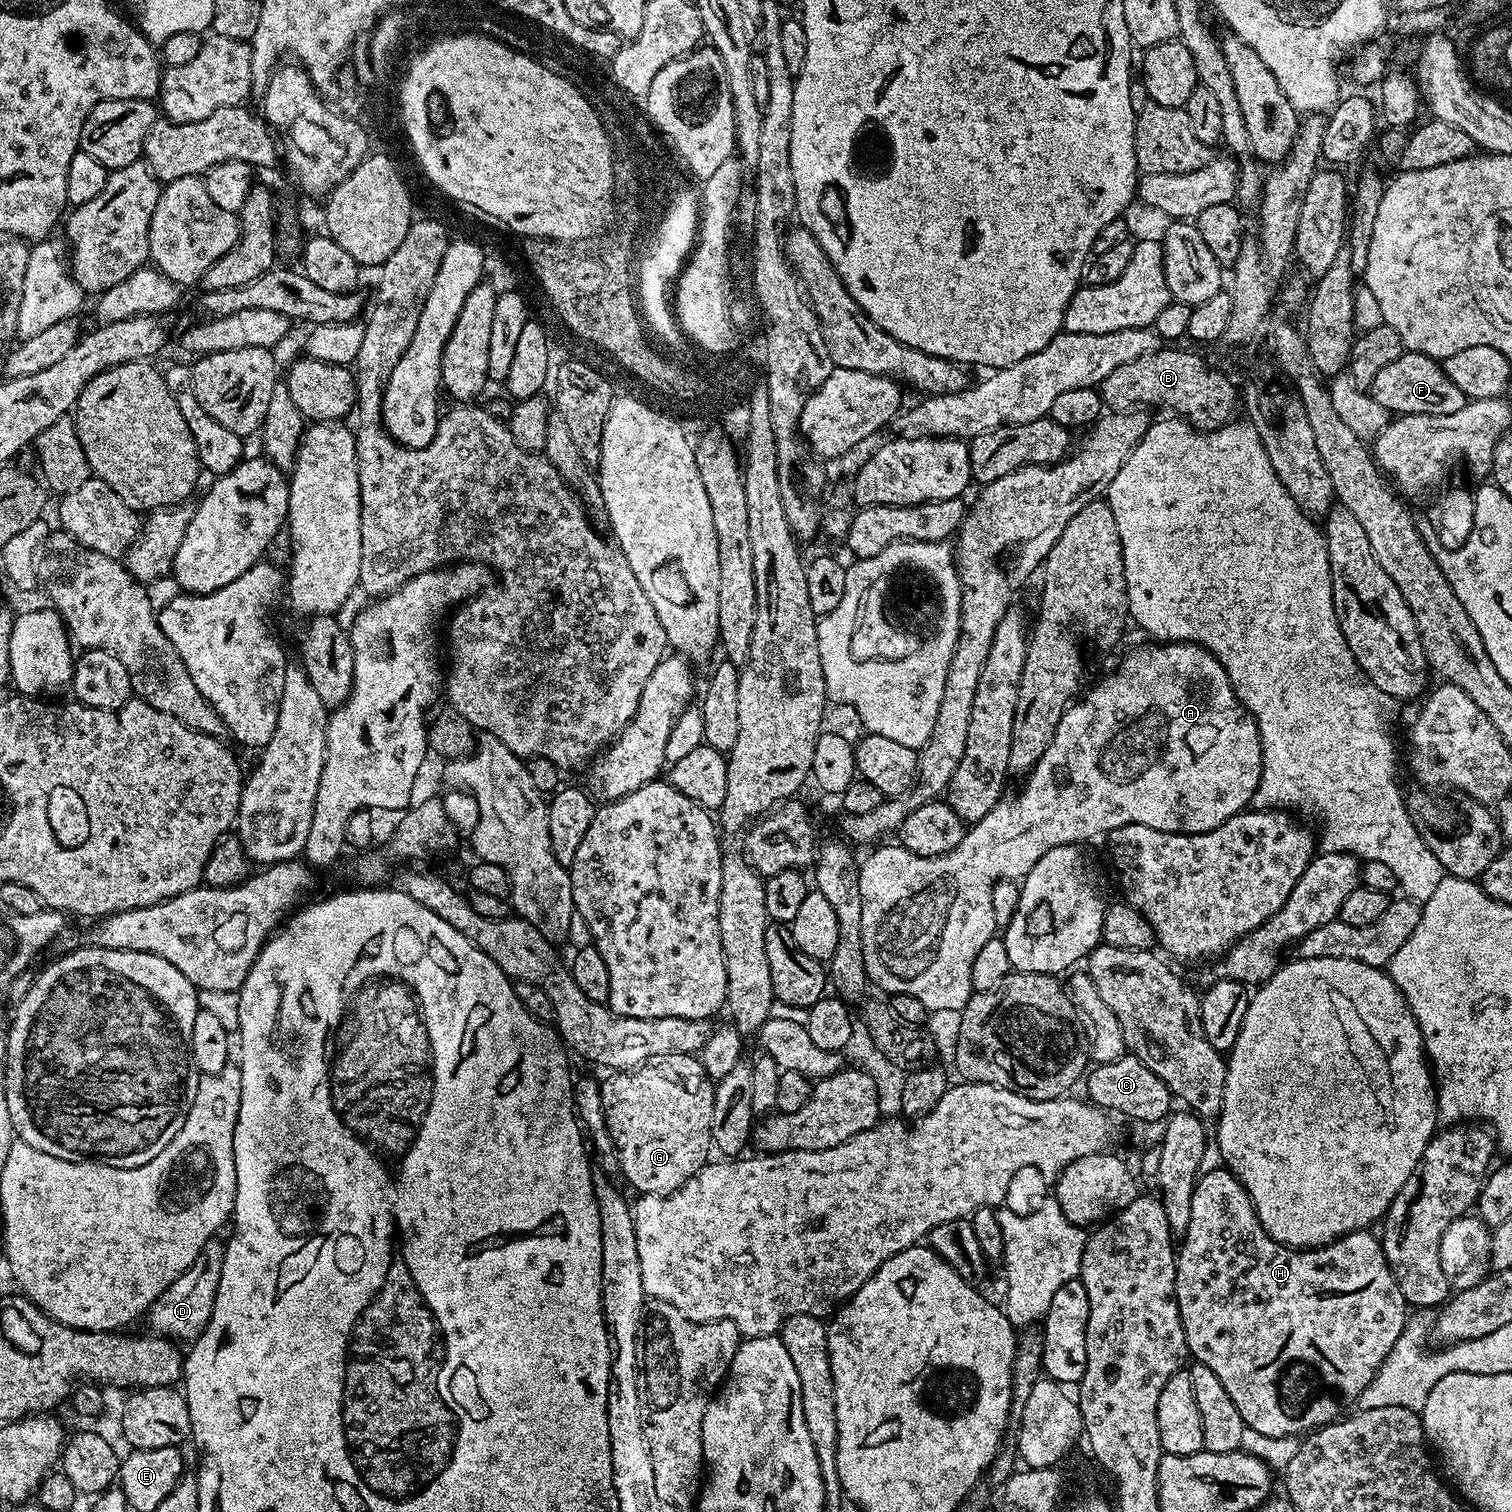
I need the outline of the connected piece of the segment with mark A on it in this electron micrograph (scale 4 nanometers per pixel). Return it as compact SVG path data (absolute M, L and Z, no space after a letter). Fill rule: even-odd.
M1148 642L1148 645L1146 645L1146 646L1145 646L1145 648L1136 648L1136 649L1134 649L1134 650L1133 650L1133 652L1132 652L1132 653L1130 653L1130 654L1129 654L1129 656L1128 656L1128 657L1126 657L1126 658L1125 658L1125 660L1124 660L1124 661L1122 661L1122 662L1121 662L1121 664L1120 664L1120 665L1118 665L1118 666L1117 666L1117 668L1116 668L1116 673L1114 673L1114 674L1113 674L1113 676L1108 676L1108 677L1106 677L1106 678L1105 678L1105 680L1104 680L1104 681L1102 681L1102 682L1101 682L1101 684L1096 684L1096 685L1094 685L1094 686L1093 686L1093 688L1092 688L1092 689L1090 689L1090 688L1091 688L1091 687L1089 687L1089 688L1088 688L1088 689L1087 689L1087 691L1085 691L1085 692L1084 692L1084 693L1083 693L1083 695L1081 695L1081 696L1080 696L1080 697L1079 697L1079 699L1077 699L1077 700L1076 700L1076 701L1075 701L1075 703L1073 703L1073 705L1072 705L1072 707L1070 707L1070 708L1068 708L1068 709L1066 709L1066 711L1065 711L1065 712L1064 712L1064 717L1063 717L1063 718L1062 718L1062 722L1058 722L1058 730L1054 730L1054 742L1050 742L1050 746L1046 746L1046 754L1042 754L1042 758L1038 758L1038 762L1037 762L1037 763L1036 763L1036 766L1035 766L1035 768L1033 768L1033 769L1032 769L1032 771L1031 771L1031 772L1029 772L1029 773L1028 773L1028 775L1027 775L1027 777L1026 777L1026 779L1025 779L1025 780L1024 780L1024 781L1023 781L1023 783L1021 783L1021 784L1024 784L1024 783L1025 783L1025 784L1024 784L1024 785L1022 785L1022 786L1021 786L1021 788L1020 788L1020 793L1018 793L1018 794L1017 794L1017 796L1012 796L1012 797L1010 797L1010 796L1011 796L1011 795L1009 795L1009 796L1008 796L1008 797L1007 797L1007 798L1002 798L1002 799L1000 799L1000 800L999 800L999 801L998 801L998 802L997 802L997 804L996 804L996 805L995 805L995 806L994 806L994 810L990 810L990 814L986 814L986 818L982 818L982 819L981 819L981 820L980 820L980 821L978 821L978 823L977 823L977 824L974 824L974 825L971 825L971 827L969 827L969 828L968 828L968 829L967 829L967 831L965 831L965 833L964 833L964 837L963 837L963 838L962 838L962 842L958 842L958 846L954 846L954 850L950 850L950 851L949 851L949 852L948 852L948 855L946 855L946 856L919 856L919 855L918 855L918 854L914 854L914 853L913 853L913 852L911 852L911 851L910 851L910 850L906 850L906 849L905 849L905 848L903 848L903 846L895 846L895 847L896 847L896 848L880 848L880 847L877 847L877 848L876 848L876 849L875 849L875 850L872 850L872 851L876 851L876 850L877 850L877 852L872 852L872 853L870 853L870 854L869 854L869 856L868 856L868 857L866 857L866 858L865 858L865 857L863 857L863 860L862 860L862 863L861 863L861 865L860 865L860 889L861 889L861 890L862 890L862 954L863 954L863 955L864 955L864 969L865 969L865 970L866 970L866 971L867 971L867 972L868 972L868 978L869 978L869 981L871 981L871 983L872 983L872 984L873 984L873 985L875 985L875 987L876 987L876 984L877 984L877 986L878 986L878 987L880 987L880 988L885 988L885 990L886 990L886 991L888 991L888 994L910 994L910 995L911 995L911 996L913 996L913 997L914 997L914 998L918 998L918 1002L922 1002L922 1006L926 1006L926 1007L927 1007L927 1008L928 1008L928 1009L930 1009L930 1010L931 1010L931 1011L932 1011L932 1012L933 1012L933 1013L936 1013L936 1012L953 1012L953 1014L956 1014L956 1013L959 1013L959 1012L960 1012L960 1011L961 1011L961 1010L962 1010L962 1009L963 1009L963 1008L964 1008L964 1007L965 1007L965 1006L967 1006L967 1004L968 1004L968 999L969 999L969 998L970 998L970 997L972 997L972 994L973 994L973 990L972 990L972 979L971 979L971 978L970 978L970 970L971 970L971 969L972 969L972 967L973 967L973 966L974 966L974 957L975 957L975 956L977 956L977 955L978 955L978 950L982 950L982 946L986 946L986 942L990 942L990 938L991 938L991 937L992 937L992 936L995 936L995 935L997 935L997 932L998 932L998 925L997 925L997 922L996 922L996 919L995 919L995 918L994 918L994 898L993 898L993 897L992 897L992 895L993 895L993 894L994 894L994 886L995 886L995 885L996 885L996 884L997 884L997 882L999 882L999 880L1015 880L1015 881L1019 881L1019 880L1020 880L1020 879L1021 879L1021 878L1022 878L1022 877L1023 877L1023 876L1025 876L1025 875L1026 875L1026 874L1030 874L1030 870L1034 870L1034 862L1038 862L1038 858L1042 858L1042 854L1046 854L1046 850L1054 850L1054 846L1066 846L1066 845L1067 845L1067 844L1079 844L1079 845L1083 845L1083 844L1084 844L1084 843L1085 843L1085 841L1084 841L1084 840L1092 840L1092 839L1094 839L1094 838L1095 838L1095 836L1100 836L1100 835L1102 835L1102 834L1103 834L1103 832L1104 832L1104 835L1105 835L1105 834L1111 834L1111 833L1112 833L1112 831L1113 831L1113 830L1114 830L1114 829L1116 829L1116 828L1121 828L1121 827L1122 827L1122 826L1126 826L1126 825L1127 825L1127 824L1141 824L1141 825L1142 825L1142 826L1150 826L1150 827L1151 827L1151 828L1153 828L1153 829L1154 829L1154 830L1162 830L1162 831L1163 831L1163 832L1205 832L1205 831L1206 831L1206 830L1214 830L1214 829L1215 829L1215 828L1217 828L1217 827L1218 827L1218 826L1222 826L1222 822L1226 822L1226 821L1227 821L1227 820L1229 820L1229 818L1231 818L1231 817L1232 817L1232 816L1236 816L1236 815L1237 815L1237 814L1239 814L1239 813L1240 813L1240 812L1243 812L1243 811L1245 811L1245 809L1247 809L1247 808L1248 808L1248 807L1249 807L1249 805L1251 805L1251 802L1252 802L1252 795L1254 795L1254 793L1256 793L1256 791L1257 791L1257 790L1258 790L1258 786L1259 786L1259 785L1260 785L1260 779L1261 779L1261 778L1262 778L1262 742L1261 742L1261 741L1260 741L1260 731L1259 731L1259 730L1258 730L1258 726L1257 726L1257 725L1256 725L1256 719L1255 719L1255 718L1253 718L1253 717L1252 717L1252 716L1251 716L1251 714L1250 714L1250 713L1248 713L1248 712L1247 712L1247 711L1246 711L1246 709L1244 709L1244 704L1243 704L1243 702L1242 702L1242 701L1240 701L1240 699L1238 699L1238 698L1237 698L1237 696L1236 696L1236 695L1235 695L1235 694L1234 694L1234 690L1233 690L1233 689L1232 689L1232 687L1231 687L1231 686L1230 686L1230 678L1229 678L1229 677L1228 677L1228 675L1227 675L1227 674L1226 674L1226 670L1225 670L1225 669L1224 669L1224 667L1223 667L1223 666L1222 666L1222 662L1218 662L1218 658L1214 658L1214 654L1210 654L1210 650L1206 650L1206 649L1205 649L1205 648L1200 648L1200 647L1199 647L1199 646L1198 646L1198 645L1197 645L1197 644L1182 644L1182 643L1179 643L1179 642Z

